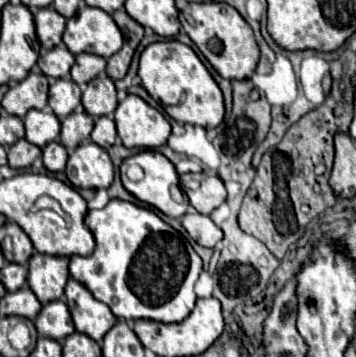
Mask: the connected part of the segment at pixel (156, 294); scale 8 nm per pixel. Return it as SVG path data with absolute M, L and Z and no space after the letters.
M111 199L103 209L89 211L85 217L85 225L91 229L97 247L89 257L79 257L79 255L71 257L69 273L75 281L85 285L95 299L109 305L115 317L179 323L191 313L197 301L193 287L203 265L201 257L181 237L179 231L169 227L165 221L161 221L151 209L121 199Z

